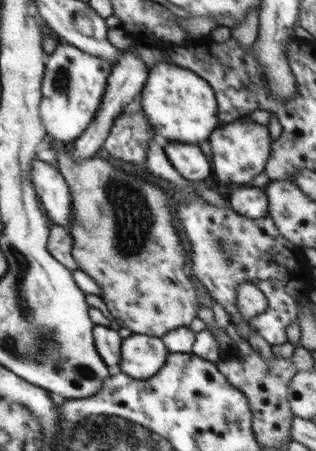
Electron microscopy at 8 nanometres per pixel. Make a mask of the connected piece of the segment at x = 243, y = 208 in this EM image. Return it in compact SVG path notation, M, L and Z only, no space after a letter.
M253 186L240 188L227 198L230 207L242 216L262 218L269 214L268 199L264 189Z

